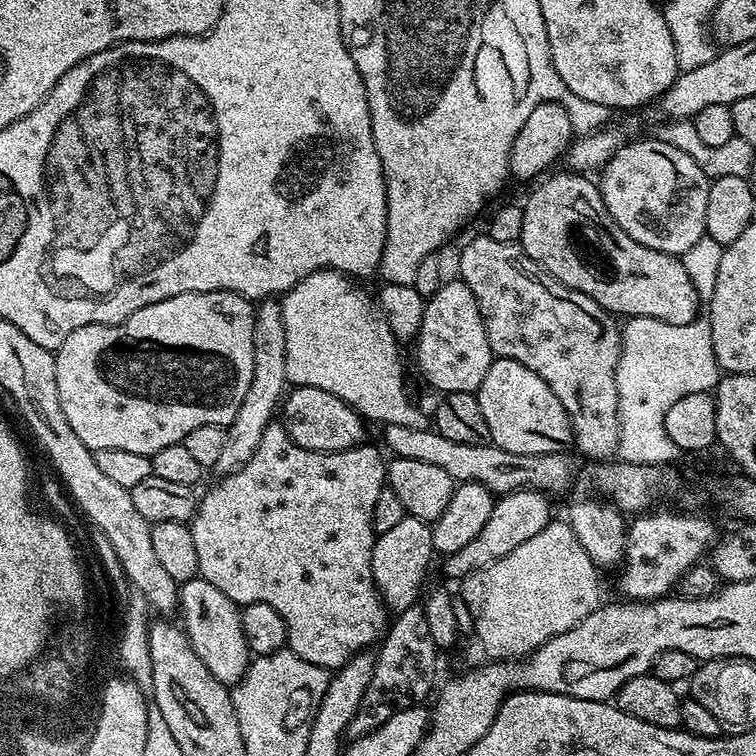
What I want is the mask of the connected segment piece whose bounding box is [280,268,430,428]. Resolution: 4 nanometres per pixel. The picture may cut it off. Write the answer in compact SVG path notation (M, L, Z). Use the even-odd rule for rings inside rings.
M319 268L314 274L302 278L290 291L283 293L280 309L286 326L286 374L289 385L314 386L342 398L365 421L377 420L380 426L397 424L411 428L427 428L430 420L420 408L408 401L404 389L404 364L400 361L401 345L390 330L390 322L384 317L384 309L359 288L355 279L334 268Z

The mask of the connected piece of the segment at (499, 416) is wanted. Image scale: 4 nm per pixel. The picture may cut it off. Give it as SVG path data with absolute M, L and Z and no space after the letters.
M493 359L474 395L486 417L489 441L496 447L510 450L510 454L527 456L562 452L573 447L572 423L562 402L558 402L554 390L550 390L534 370L522 366L522 362Z

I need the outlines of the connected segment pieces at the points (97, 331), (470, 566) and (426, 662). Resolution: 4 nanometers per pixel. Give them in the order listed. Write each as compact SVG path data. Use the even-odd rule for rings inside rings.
M187 292L178 294L174 298L166 298L162 302L154 302L150 306L130 314L130 318L126 318L121 324L91 324L74 330L74 334L70 334L70 338L66 338L66 342L62 342L62 346L55 349L54 352L56 373L58 374L58 402L62 402L62 414L66 414L66 422L70 422L70 430L74 430L74 434L78 434L78 438L82 438L84 445L93 450L106 450L107 448L110 450L131 450L133 454L146 454L152 457L158 450L166 450L166 446L181 443L186 438L186 434L190 434L190 430L194 430L198 426L210 426L211 424L227 426L234 418L234 414L238 414L238 406L242 406L242 398L246 398L246 390L250 390L250 378L254 378L254 338L252 335L254 334L255 321L256 314L253 305L246 297L240 296L236 292Z
M524 488L520 492L503 493L493 503L490 518L486 526L482 526L478 538L466 542L462 550L443 557L445 578L456 580L456 582L463 581L464 577L470 575L471 572L482 570L495 560L500 560L506 554L510 554L510 550L518 550L518 546L522 546L522 542L530 542L534 534L542 534L544 527L551 524L554 519L551 503L553 504L553 501L545 493L534 492L530 488Z
M413 606L399 613L389 623L375 653L374 678L362 694L360 708L350 722L346 736L349 741L370 734L380 724L384 724L394 714L407 708L415 708L425 703L428 695L433 695L436 684L436 655L438 649L434 637L430 635L430 625L426 622L423 607ZM432 687L433 692L432 692ZM432 692L432 693L431 693Z

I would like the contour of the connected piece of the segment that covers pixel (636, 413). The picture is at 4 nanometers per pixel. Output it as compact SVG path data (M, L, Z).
M630 316L623 321L622 331L620 334L620 361L616 367L616 385L618 386L618 422L620 423L620 437L618 438L618 446L616 447L616 456L619 459L630 462L631 464L655 464L657 466L668 466L673 462L675 456L681 455L680 448L674 446L674 442L670 442L670 434L666 434L666 410L670 410L670 406L674 406L674 402L678 402L678 398L686 398L686 394L698 394L699 392L712 392L716 384L720 381L722 369L718 366L718 362L714 358L714 346L710 338L710 326L707 319L697 318L691 320L686 326L674 326L673 324L661 324L654 318L646 318L645 316Z

